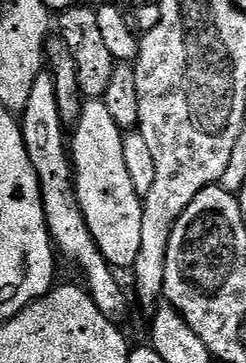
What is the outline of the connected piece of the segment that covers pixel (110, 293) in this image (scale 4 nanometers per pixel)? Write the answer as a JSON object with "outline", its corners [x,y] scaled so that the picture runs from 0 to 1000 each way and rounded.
{"outline":[[[199,190],[163,193],[142,212],[138,240],[126,242],[122,273],[81,320],[85,369],[93,394],[106,397],[110,430],[163,496],[179,603],[191,606],[195,642],[240,697],[276,705],[333,738],[358,777],[350,788],[362,810],[386,843],[415,860],[415,871],[451,890],[504,898],[528,871],[512,810],[463,760],[459,736],[394,683],[358,620],[346,617],[325,556],[309,545],[301,471],[289,460],[268,375],[252,369],[240,267],[215,212],[224,207]]]}

